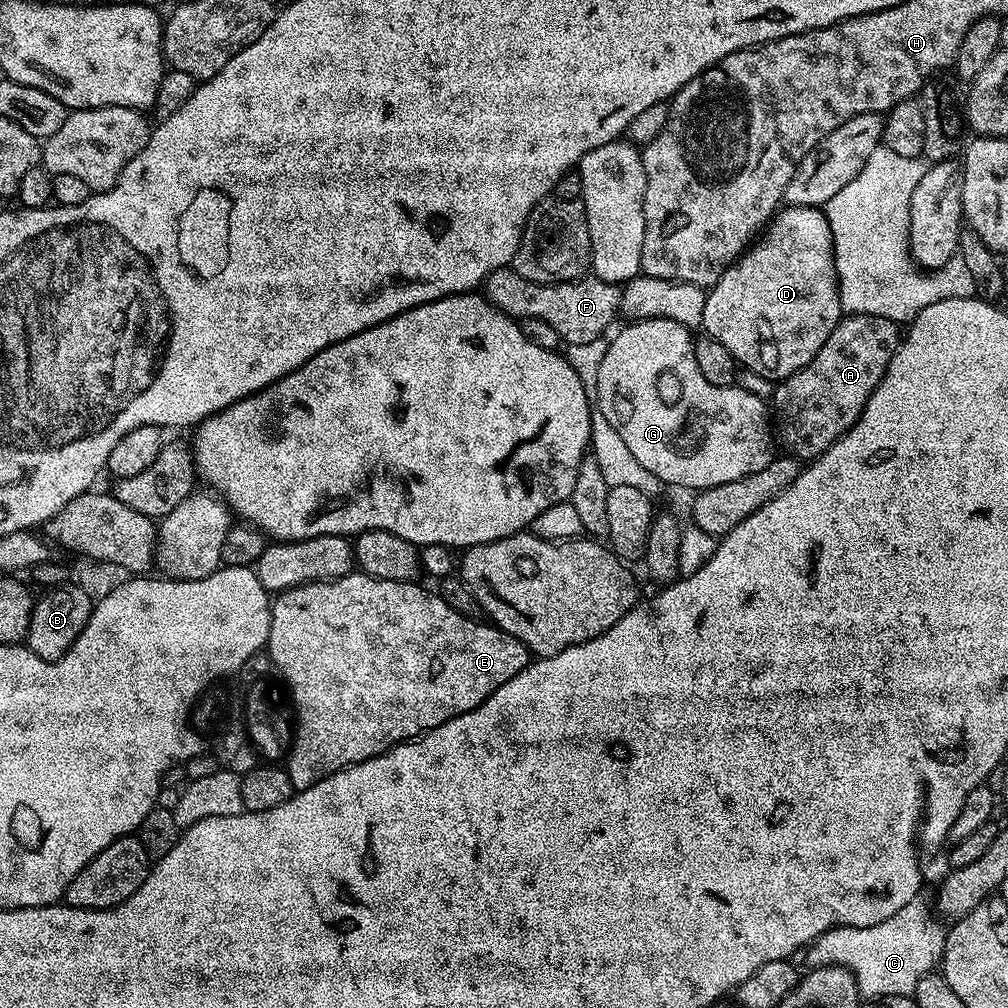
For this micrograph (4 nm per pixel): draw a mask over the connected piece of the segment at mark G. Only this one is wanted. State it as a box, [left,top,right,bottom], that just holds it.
[594,318,774,490]

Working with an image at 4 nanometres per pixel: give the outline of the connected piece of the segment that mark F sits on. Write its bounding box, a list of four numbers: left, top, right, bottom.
[482,267,620,345]

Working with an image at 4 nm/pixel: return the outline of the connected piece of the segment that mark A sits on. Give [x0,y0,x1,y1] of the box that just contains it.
[770,315,902,462]

